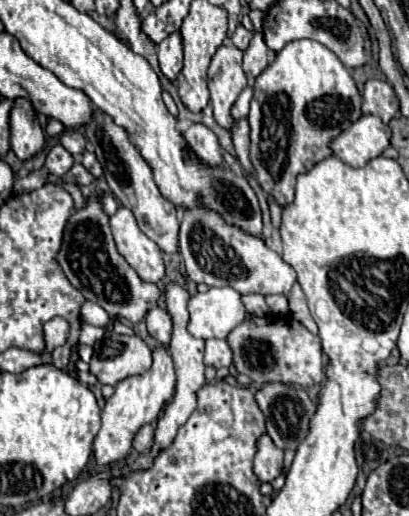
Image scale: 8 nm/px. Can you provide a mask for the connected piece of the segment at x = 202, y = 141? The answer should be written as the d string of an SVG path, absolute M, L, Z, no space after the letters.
M201 122L191 124L191 128L185 132L185 140L189 142L189 148L193 150L193 154L197 154L203 162L209 162L211 166L223 164L219 138L209 126Z

